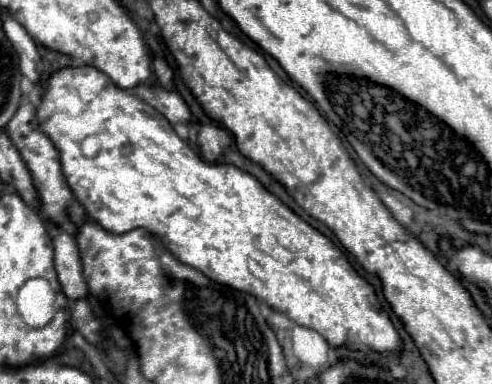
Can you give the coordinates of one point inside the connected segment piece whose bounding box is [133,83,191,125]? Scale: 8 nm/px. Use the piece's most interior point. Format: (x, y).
(168, 103)

